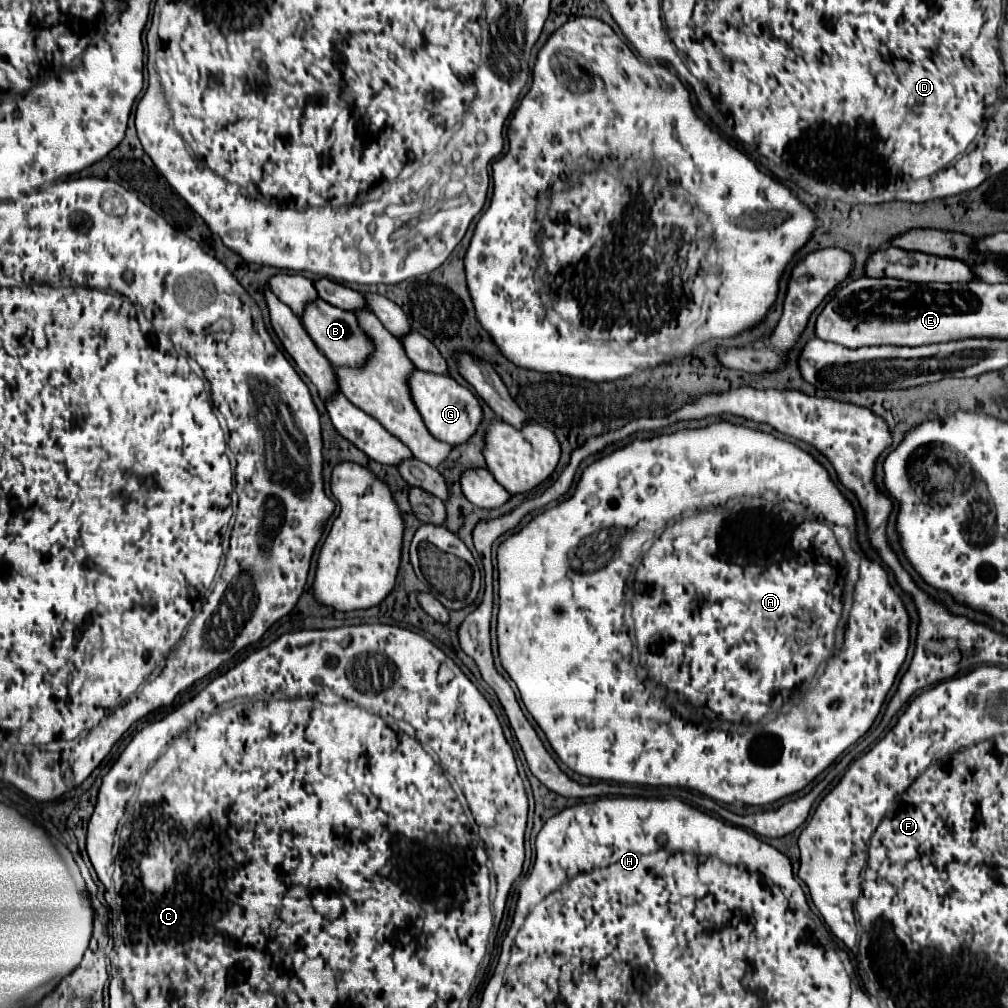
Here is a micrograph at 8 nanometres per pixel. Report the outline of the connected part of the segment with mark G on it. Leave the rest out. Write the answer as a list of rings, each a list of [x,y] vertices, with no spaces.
[[[413,369],[407,379],[411,399],[423,417],[425,427],[433,437],[439,441],[445,441],[449,445],[461,445],[465,443],[477,429],[481,421],[481,407],[477,403],[477,397],[463,385],[459,385],[455,379],[449,375],[437,375],[437,373],[427,373],[421,369]]]

